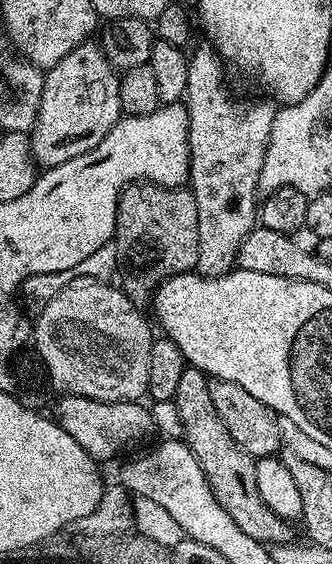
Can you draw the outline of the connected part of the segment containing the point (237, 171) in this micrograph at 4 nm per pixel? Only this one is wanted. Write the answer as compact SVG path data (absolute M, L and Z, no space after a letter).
M204 44L194 54L188 55L189 71L184 101L189 112L189 180L188 189L193 191L199 208L199 260L196 273L206 278L218 278L237 266L239 244L259 222L259 195L257 181L263 168L263 156L271 140L271 124L275 106L272 101L240 102L229 95L225 87L223 59L212 45Z

